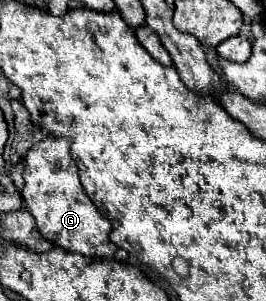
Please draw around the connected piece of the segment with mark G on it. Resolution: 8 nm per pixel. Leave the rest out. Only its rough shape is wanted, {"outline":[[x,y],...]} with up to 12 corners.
{"outline":[[68,140],[24,156],[22,198],[40,234],[112,258],[112,224],[88,198]]}

